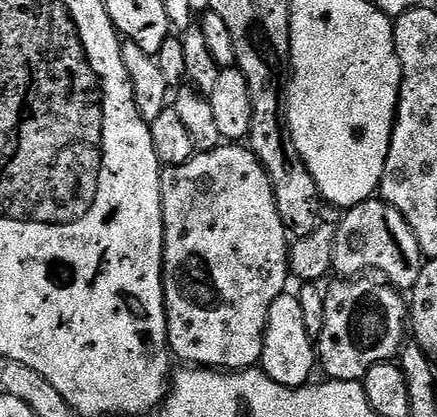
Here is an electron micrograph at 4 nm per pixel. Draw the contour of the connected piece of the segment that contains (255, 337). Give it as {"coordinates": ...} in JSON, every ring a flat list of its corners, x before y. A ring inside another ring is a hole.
{"coordinates":[[222,144,213,150,203,150,193,155,187,164,166,166,161,172,161,207,163,208,163,224,165,225,165,311,167,312,167,328,169,329,169,349,174,359,183,361,193,368,210,370,254,369,261,361,263,340,267,328,267,316,271,312,271,304,281,294,286,293,289,273,289,247,291,235,286,230,279,216,279,208,275,204,275,192,263,164,252,150,241,144]]}

